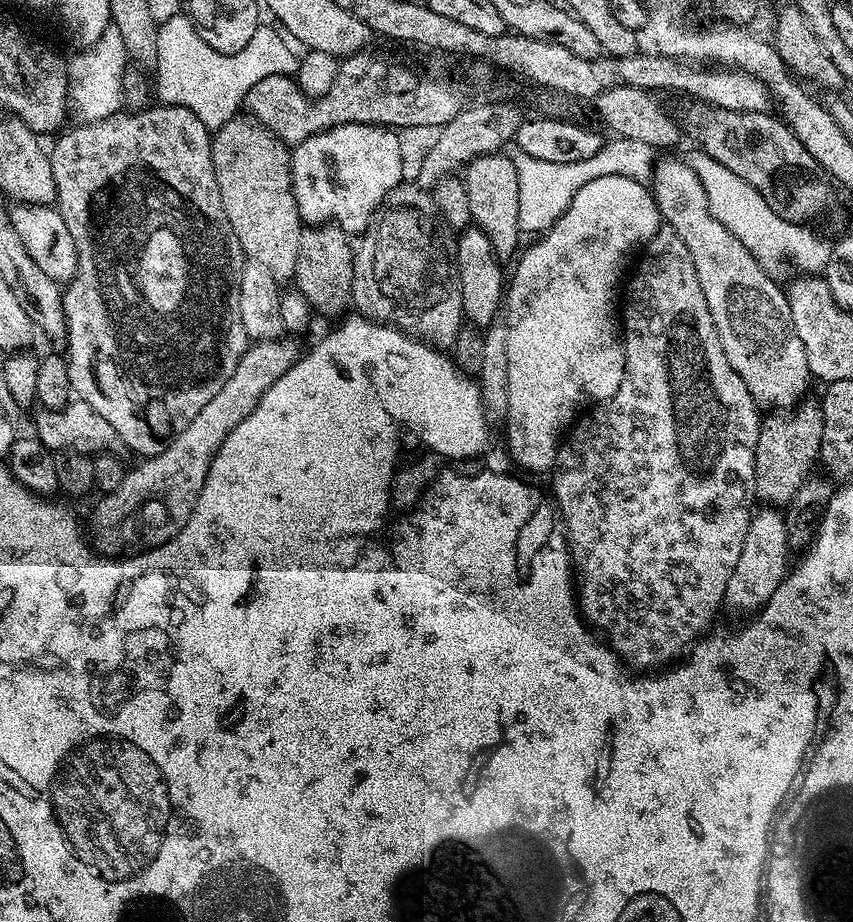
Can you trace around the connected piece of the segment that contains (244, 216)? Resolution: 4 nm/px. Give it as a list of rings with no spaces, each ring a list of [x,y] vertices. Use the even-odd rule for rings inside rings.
[[[233,117],[213,133],[211,161],[214,162],[222,208],[226,212],[245,257],[266,266],[266,270],[270,270],[270,274],[276,281],[288,282],[295,274],[299,236],[304,224],[292,188],[291,151],[263,125],[257,124],[253,119],[246,120],[242,117]]]

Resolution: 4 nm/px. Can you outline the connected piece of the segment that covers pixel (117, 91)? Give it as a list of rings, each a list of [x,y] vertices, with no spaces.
[[[109,26],[91,47],[77,52],[77,56],[72,61],[69,59],[66,64],[71,107],[84,122],[110,118],[124,108],[122,74],[130,67],[128,51],[118,30]]]

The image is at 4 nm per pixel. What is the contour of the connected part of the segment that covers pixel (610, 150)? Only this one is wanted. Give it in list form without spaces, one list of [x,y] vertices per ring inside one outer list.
[[[621,138],[609,139],[594,158],[585,158],[582,162],[538,162],[538,158],[530,158],[530,154],[519,150],[513,151],[511,157],[514,170],[518,170],[520,231],[535,234],[547,232],[558,218],[562,218],[562,214],[566,214],[570,202],[574,202],[574,194],[578,194],[586,182],[594,182],[594,178],[625,176],[647,185],[654,171],[654,149],[645,142]]]

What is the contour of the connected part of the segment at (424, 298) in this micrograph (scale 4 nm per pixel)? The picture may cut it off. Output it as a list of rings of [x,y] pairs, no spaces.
[[[401,182],[399,186],[395,188],[384,199],[384,203],[381,207],[376,209],[376,214],[372,218],[372,223],[368,225],[366,231],[363,233],[360,248],[355,249],[353,255],[353,280],[350,304],[357,313],[361,316],[368,317],[369,320],[377,321],[381,324],[390,324],[394,328],[400,329],[401,332],[405,332],[408,336],[414,336],[417,340],[423,340],[440,350],[448,350],[453,347],[455,339],[458,338],[458,332],[461,325],[465,323],[464,311],[462,310],[462,290],[460,289],[460,275],[456,269],[456,261],[454,259],[453,249],[450,247],[450,240],[444,237],[445,229],[442,227],[442,220],[437,215],[436,205],[432,201],[429,189],[420,187],[416,182]]]

